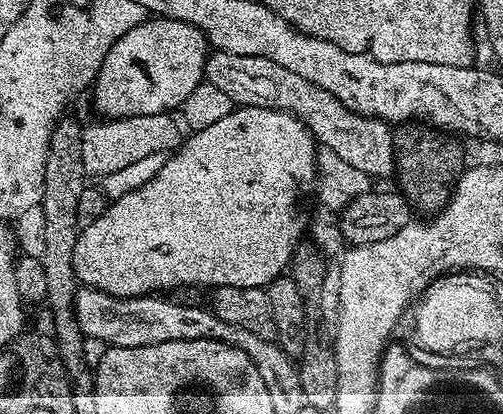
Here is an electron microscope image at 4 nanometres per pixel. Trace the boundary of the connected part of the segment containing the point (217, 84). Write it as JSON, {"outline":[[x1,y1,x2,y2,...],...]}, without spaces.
{"outline":[[220,50,208,53,203,72,205,80,213,84,213,88,221,88,236,107,269,108,292,114,307,125,307,131,322,149,337,152,337,156,357,168,357,172,365,172,377,180,394,173,392,127,379,118,361,116,345,108,337,96,325,92,325,88,317,88,317,84,309,84,309,80,297,76,297,72,289,72,289,68,281,68,281,64,273,64,273,60,261,56,235,56,233,52]]}

